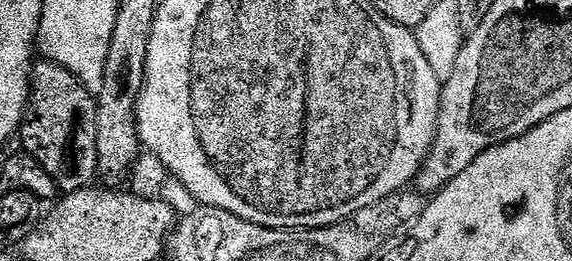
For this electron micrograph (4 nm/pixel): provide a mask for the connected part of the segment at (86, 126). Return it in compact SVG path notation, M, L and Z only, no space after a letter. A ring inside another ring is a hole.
M40 59L32 66L32 88L30 104L24 111L24 121L20 125L18 141L21 141L23 152L44 168L46 175L54 179L61 194L70 194L91 186L98 174L98 119L96 118L96 97L78 83L66 67L47 59Z

